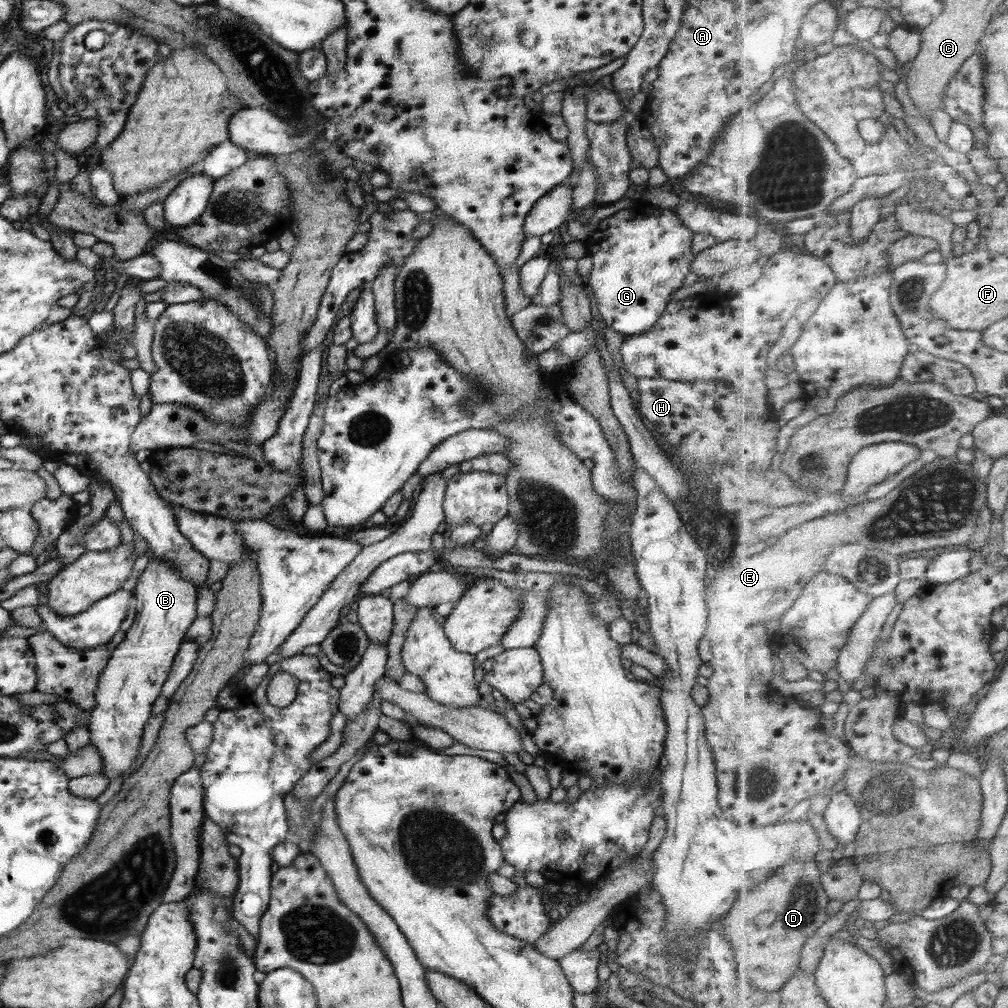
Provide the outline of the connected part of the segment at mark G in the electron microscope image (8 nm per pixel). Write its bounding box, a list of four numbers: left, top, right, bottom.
[583,201,695,336]

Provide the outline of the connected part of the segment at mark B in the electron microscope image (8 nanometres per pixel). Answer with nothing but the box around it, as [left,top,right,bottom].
[89,558,197,781]

